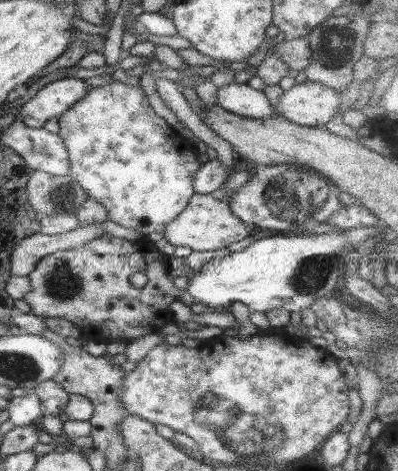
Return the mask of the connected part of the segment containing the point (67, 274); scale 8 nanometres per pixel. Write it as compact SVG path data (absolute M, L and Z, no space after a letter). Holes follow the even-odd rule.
M105 233L82 246L42 258L28 276L31 289L23 300L36 316L70 320L90 341L134 340L154 334L160 313L183 293L172 284L170 271L168 258L158 249ZM136 272L148 277L142 288L130 283L130 276Z

